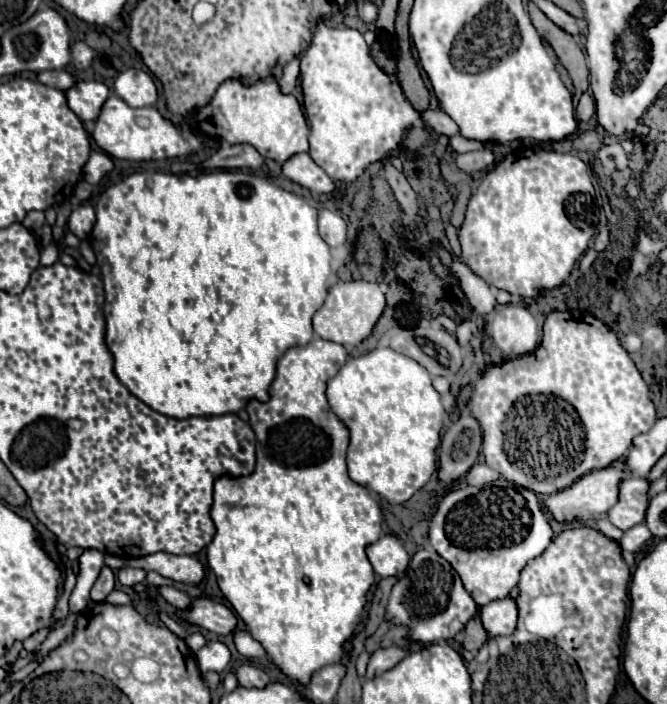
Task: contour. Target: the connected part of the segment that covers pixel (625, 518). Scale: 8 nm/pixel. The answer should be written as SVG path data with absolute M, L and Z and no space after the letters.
M642 477L622 479L618 485L618 503L608 511L608 519L622 531L638 525L646 517L648 481Z

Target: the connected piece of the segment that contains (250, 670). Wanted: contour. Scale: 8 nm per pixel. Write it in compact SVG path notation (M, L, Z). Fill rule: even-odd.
M248 663L238 667L236 677L238 677L238 683L242 687L264 687L270 681L268 675L262 669L258 669L254 665L248 665Z

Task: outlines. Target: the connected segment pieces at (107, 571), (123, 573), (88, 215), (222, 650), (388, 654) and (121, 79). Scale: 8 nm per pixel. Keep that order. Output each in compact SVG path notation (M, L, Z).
M104 565L98 581L94 583L94 587L92 587L92 591L90 591L90 599L92 599L92 601L104 601L106 595L114 589L114 581L116 581L116 579L114 579L114 571Z
M122 567L118 571L118 581L122 585L126 585L126 587L132 587L136 583L142 583L144 577L146 577L146 573L142 569L134 569L134 567Z
M80 205L76 211L72 211L72 215L68 217L68 229L78 237L78 239L86 239L92 231L96 223L96 215L94 215L94 207L92 205Z
M208 641L198 653L196 653L196 663L202 673L206 671L216 671L222 673L230 661L230 651L224 643L220 641Z
M388 647L388 649L374 651L368 661L368 669L366 669L364 679L372 679L372 677L392 669L400 659L404 659L404 655L406 655L404 647Z
M124 69L114 81L114 93L130 107L148 107L158 99L152 77L142 69Z

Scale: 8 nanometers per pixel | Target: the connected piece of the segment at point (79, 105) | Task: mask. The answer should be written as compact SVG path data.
M78 79L64 93L66 93L68 107L86 123L96 119L96 115L100 113L100 107L104 105L104 101L110 95L110 91L108 91L108 87L104 83L86 81L86 79Z

